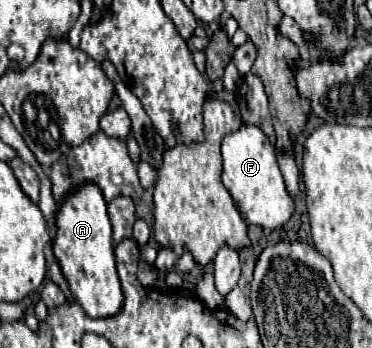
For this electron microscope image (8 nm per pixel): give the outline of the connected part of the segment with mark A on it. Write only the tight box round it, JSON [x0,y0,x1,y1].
[52,187,124,319]

